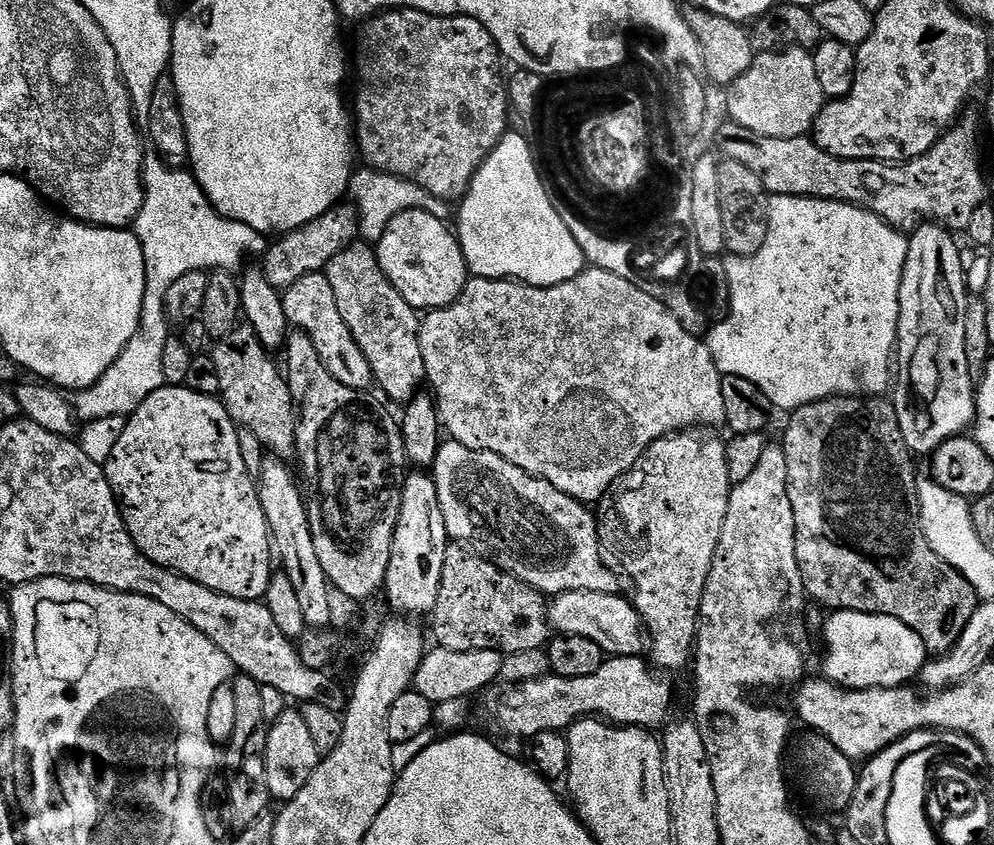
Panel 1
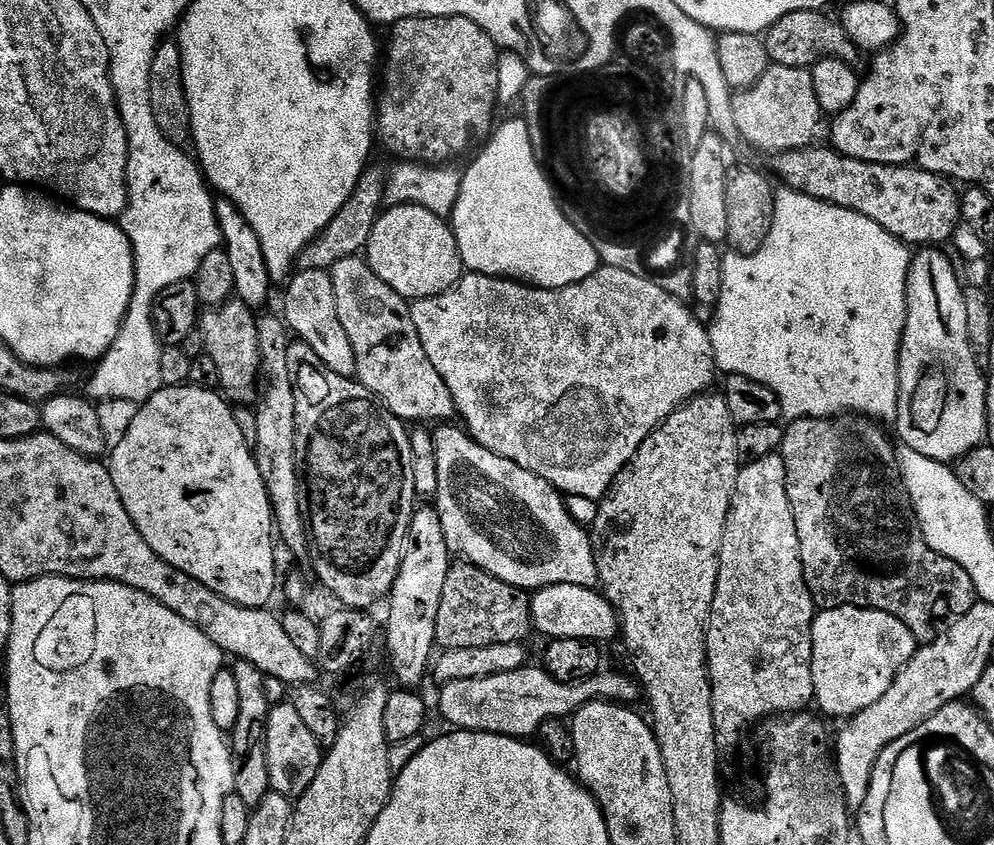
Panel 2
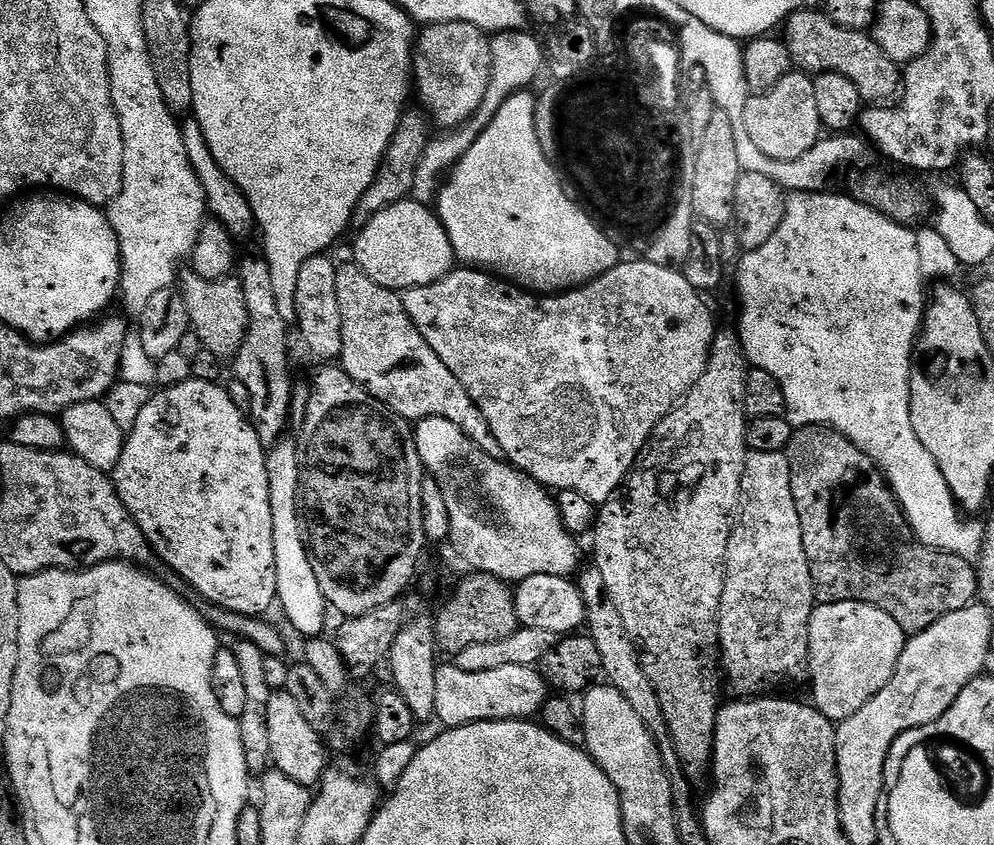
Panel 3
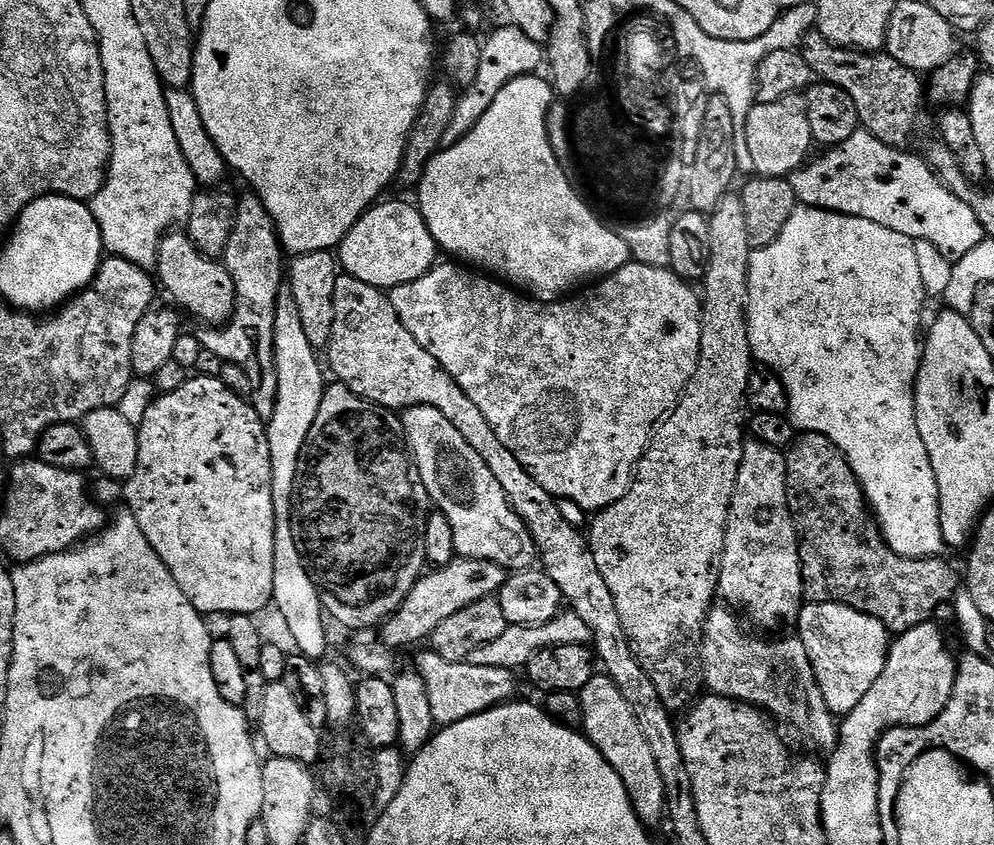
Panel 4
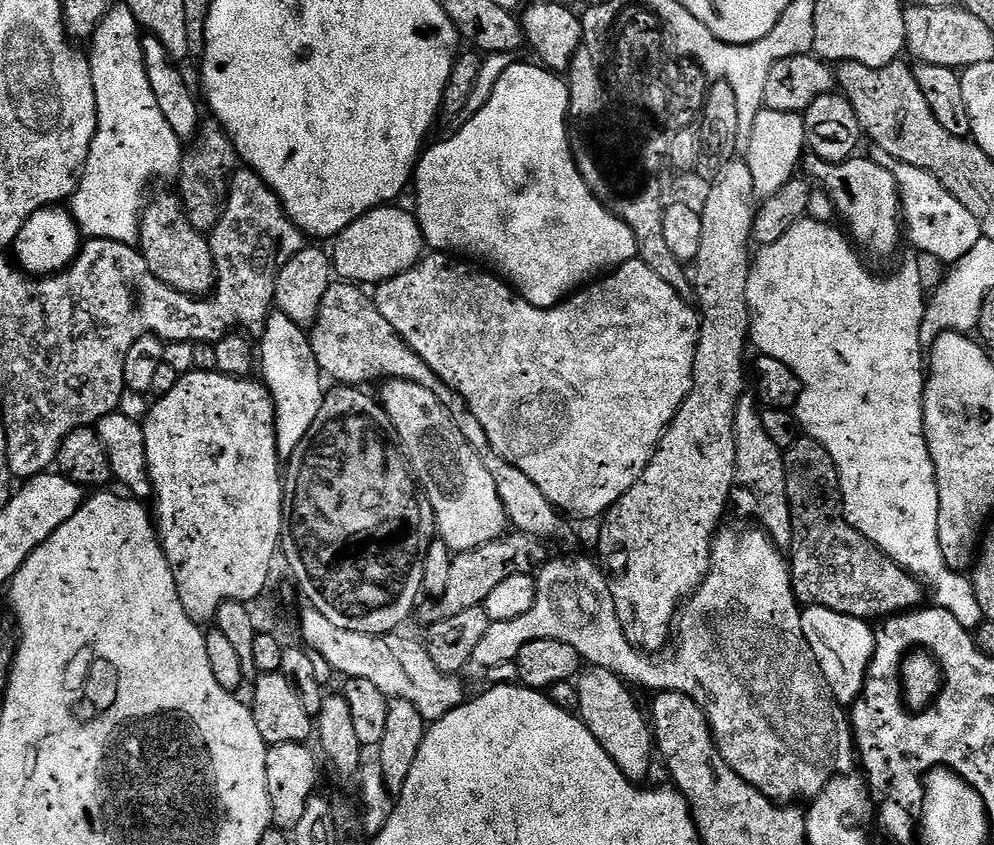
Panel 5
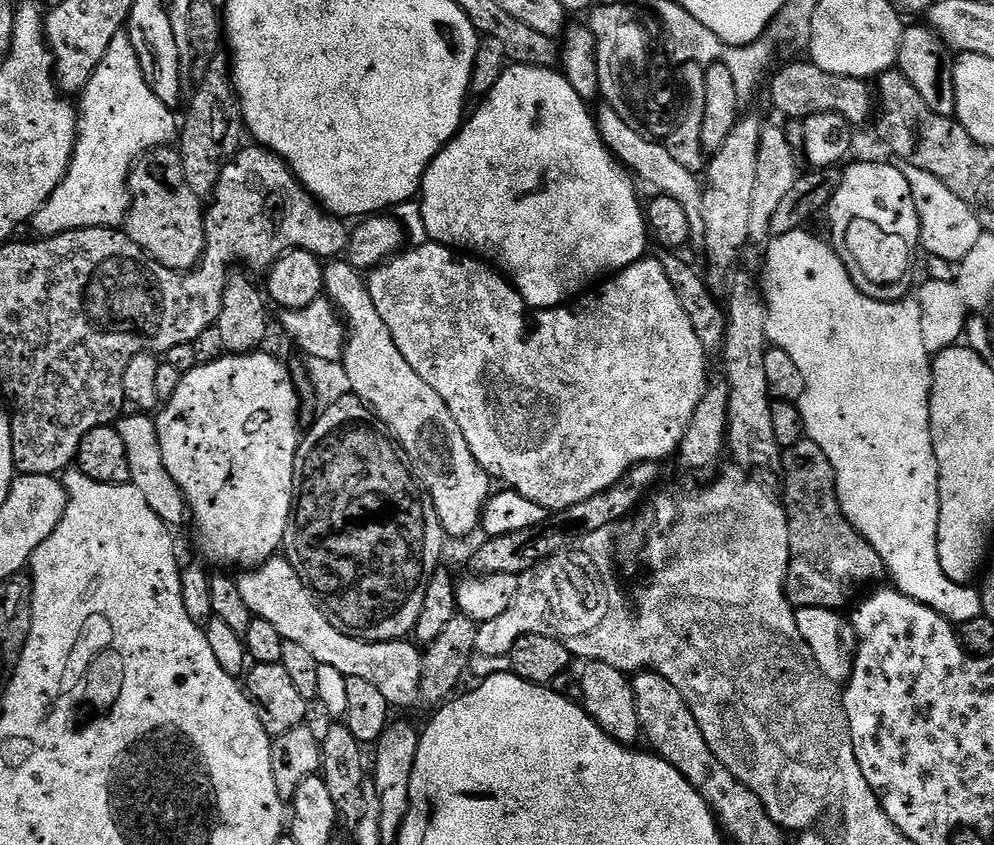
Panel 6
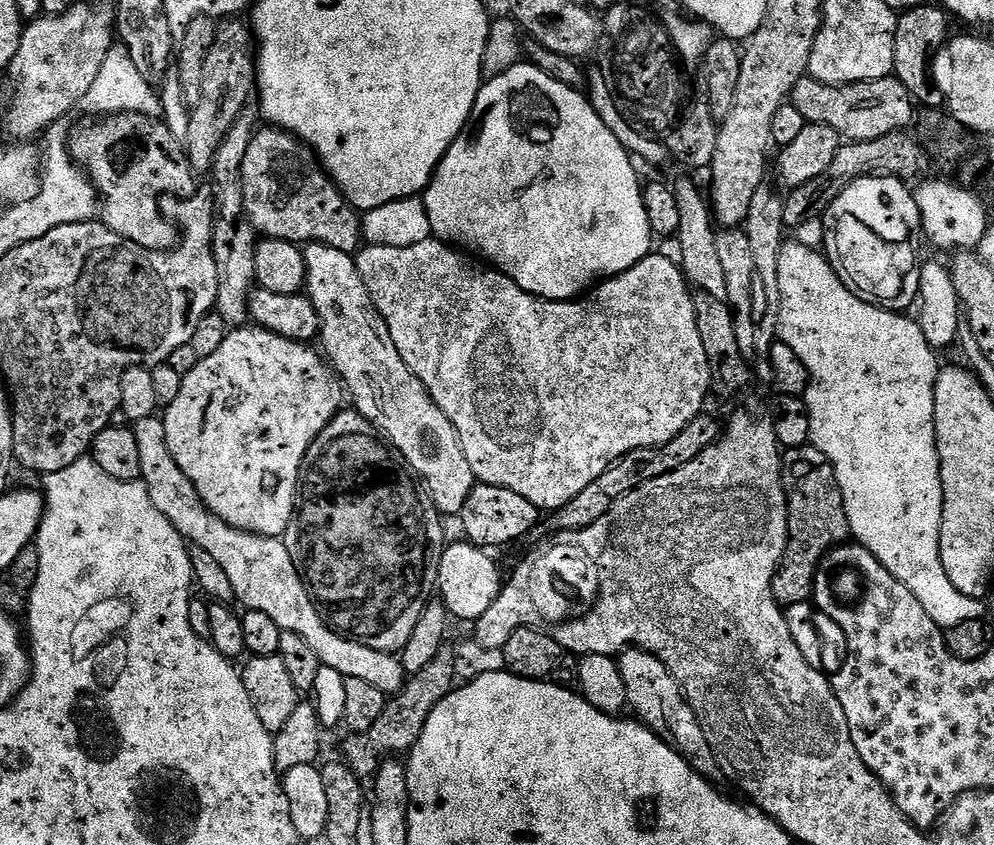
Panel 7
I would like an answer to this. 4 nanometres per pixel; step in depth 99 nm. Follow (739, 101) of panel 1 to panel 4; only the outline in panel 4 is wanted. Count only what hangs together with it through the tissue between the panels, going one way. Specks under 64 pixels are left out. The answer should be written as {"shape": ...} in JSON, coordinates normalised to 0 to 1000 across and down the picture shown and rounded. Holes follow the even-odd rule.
{"shape":[[[805,111],[792,114],[783,121],[758,123],[747,155],[755,176],[755,188],[759,191],[761,208],[793,211],[814,188],[813,179],[819,175],[815,135],[811,130],[809,114]]]}

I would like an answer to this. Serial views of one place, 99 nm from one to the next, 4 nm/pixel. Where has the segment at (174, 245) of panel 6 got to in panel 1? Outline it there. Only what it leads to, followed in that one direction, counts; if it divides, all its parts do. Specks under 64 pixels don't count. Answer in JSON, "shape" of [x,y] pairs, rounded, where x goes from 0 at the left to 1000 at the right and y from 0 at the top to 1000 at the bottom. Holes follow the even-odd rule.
{"shape":[[[248,381],[242,382],[231,396],[216,404],[211,420],[219,433],[220,472],[234,499],[255,511],[273,538],[293,541],[298,533],[298,484],[283,432],[270,422],[271,413],[264,409],[260,395]]]}

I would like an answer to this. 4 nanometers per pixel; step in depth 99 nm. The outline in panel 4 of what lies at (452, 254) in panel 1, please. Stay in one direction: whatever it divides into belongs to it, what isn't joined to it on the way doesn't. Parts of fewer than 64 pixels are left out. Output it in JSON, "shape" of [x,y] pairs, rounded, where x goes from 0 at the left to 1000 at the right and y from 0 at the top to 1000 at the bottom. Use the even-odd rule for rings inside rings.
{"shape":[[[406,237],[379,239],[348,277],[340,295],[340,312],[349,325],[383,343],[393,343],[416,329],[425,329],[441,311],[437,277],[429,267],[422,245]]]}

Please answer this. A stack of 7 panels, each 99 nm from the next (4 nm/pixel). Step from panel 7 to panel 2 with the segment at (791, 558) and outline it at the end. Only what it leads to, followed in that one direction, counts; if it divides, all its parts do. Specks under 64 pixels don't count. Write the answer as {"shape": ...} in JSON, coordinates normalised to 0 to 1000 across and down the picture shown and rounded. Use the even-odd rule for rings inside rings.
{"shape":[[[868,490],[835,492],[832,497],[798,497],[789,507],[789,522],[783,538],[788,542],[791,551],[791,585],[795,589],[795,599],[803,627],[807,675],[811,684],[811,693],[815,698],[822,721],[846,720],[852,715],[857,715],[861,720],[882,720],[884,724],[903,731],[903,736],[907,736],[907,741],[911,741],[911,746],[920,750],[923,763],[939,762],[946,749],[953,746],[961,734],[971,729],[984,714],[984,702],[976,679],[972,679],[972,675],[968,675],[964,665],[944,656],[932,641],[922,605],[915,594],[915,585],[911,580],[905,560],[902,527],[900,524],[897,527],[893,522],[892,514],[885,507],[888,505],[882,498],[874,497]]]}

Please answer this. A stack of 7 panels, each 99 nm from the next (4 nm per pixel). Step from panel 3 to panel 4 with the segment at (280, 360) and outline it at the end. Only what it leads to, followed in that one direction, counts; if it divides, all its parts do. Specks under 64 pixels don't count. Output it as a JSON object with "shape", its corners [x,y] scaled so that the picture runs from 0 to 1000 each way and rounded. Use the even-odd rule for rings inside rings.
{"shape":[[[257,230],[248,231],[240,233],[235,272],[231,272],[231,286],[227,286],[223,304],[224,312],[231,320],[231,329],[235,329],[237,366],[228,383],[202,387],[196,396],[205,415],[219,419],[226,431],[243,433],[243,438],[247,438],[252,447],[248,472],[262,496],[268,499],[276,490],[276,476],[280,476],[276,376],[280,348],[288,336],[288,299],[268,244]]]}

